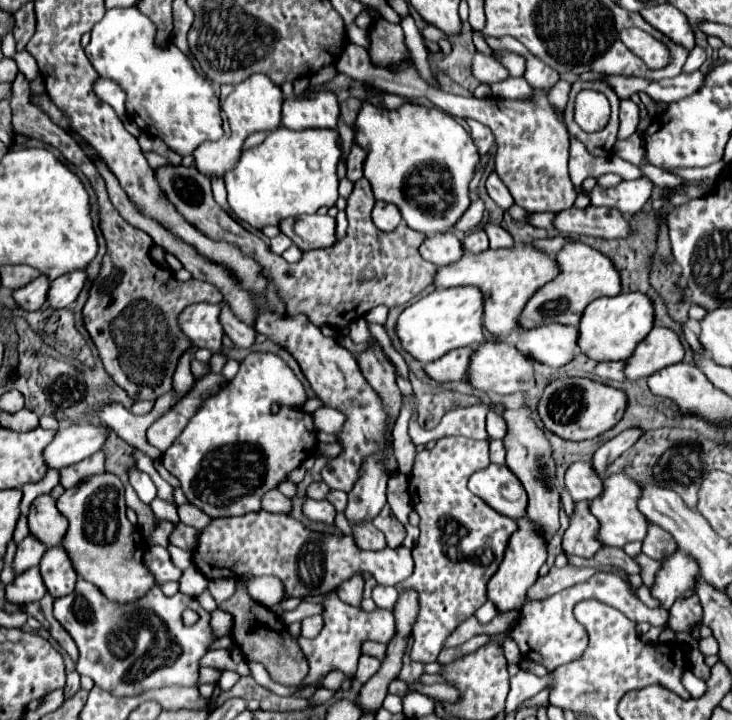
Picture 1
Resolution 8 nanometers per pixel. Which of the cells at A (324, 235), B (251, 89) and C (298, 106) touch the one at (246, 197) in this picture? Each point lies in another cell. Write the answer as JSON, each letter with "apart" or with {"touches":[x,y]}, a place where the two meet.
{"A":{"touches":[296,216]},"B":{"touches":[234,166]},"C":{"touches":[307,129]}}

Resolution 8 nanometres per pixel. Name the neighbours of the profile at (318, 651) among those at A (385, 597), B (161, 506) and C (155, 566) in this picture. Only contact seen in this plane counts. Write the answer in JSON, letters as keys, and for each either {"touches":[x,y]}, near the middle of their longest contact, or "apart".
{"A":{"touches":[384,608]},"B":"apart","C":"apart"}

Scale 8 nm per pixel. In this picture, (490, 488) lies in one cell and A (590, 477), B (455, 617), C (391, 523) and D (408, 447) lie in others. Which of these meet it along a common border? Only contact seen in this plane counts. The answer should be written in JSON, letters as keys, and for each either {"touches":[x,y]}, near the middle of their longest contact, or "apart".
{"A":"apart","B":{"touches":[482,499]},"C":"apart","D":"apart"}

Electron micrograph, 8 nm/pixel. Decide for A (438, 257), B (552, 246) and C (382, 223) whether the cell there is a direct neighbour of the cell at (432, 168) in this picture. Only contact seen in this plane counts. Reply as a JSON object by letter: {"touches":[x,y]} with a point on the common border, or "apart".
{"A":{"touches":[440,232]},"B":"apart","C":{"touches":[394,205]}}

